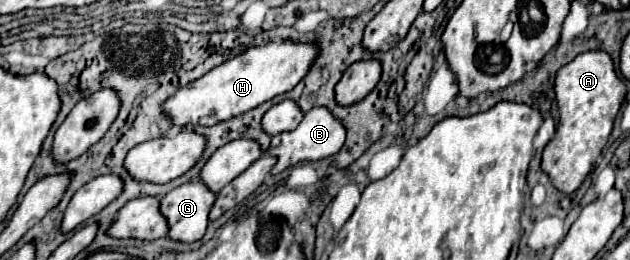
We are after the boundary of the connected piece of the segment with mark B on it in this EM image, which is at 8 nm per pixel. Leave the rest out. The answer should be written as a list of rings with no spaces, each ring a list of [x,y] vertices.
[[[315,107],[311,111],[305,113],[303,121],[297,125],[297,129],[293,131],[285,131],[279,133],[271,139],[271,147],[269,153],[275,155],[279,161],[277,165],[271,169],[271,173],[281,173],[291,165],[303,163],[303,161],[319,161],[319,159],[327,159],[331,155],[335,155],[345,143],[345,129],[343,123],[329,111],[323,107]]]

